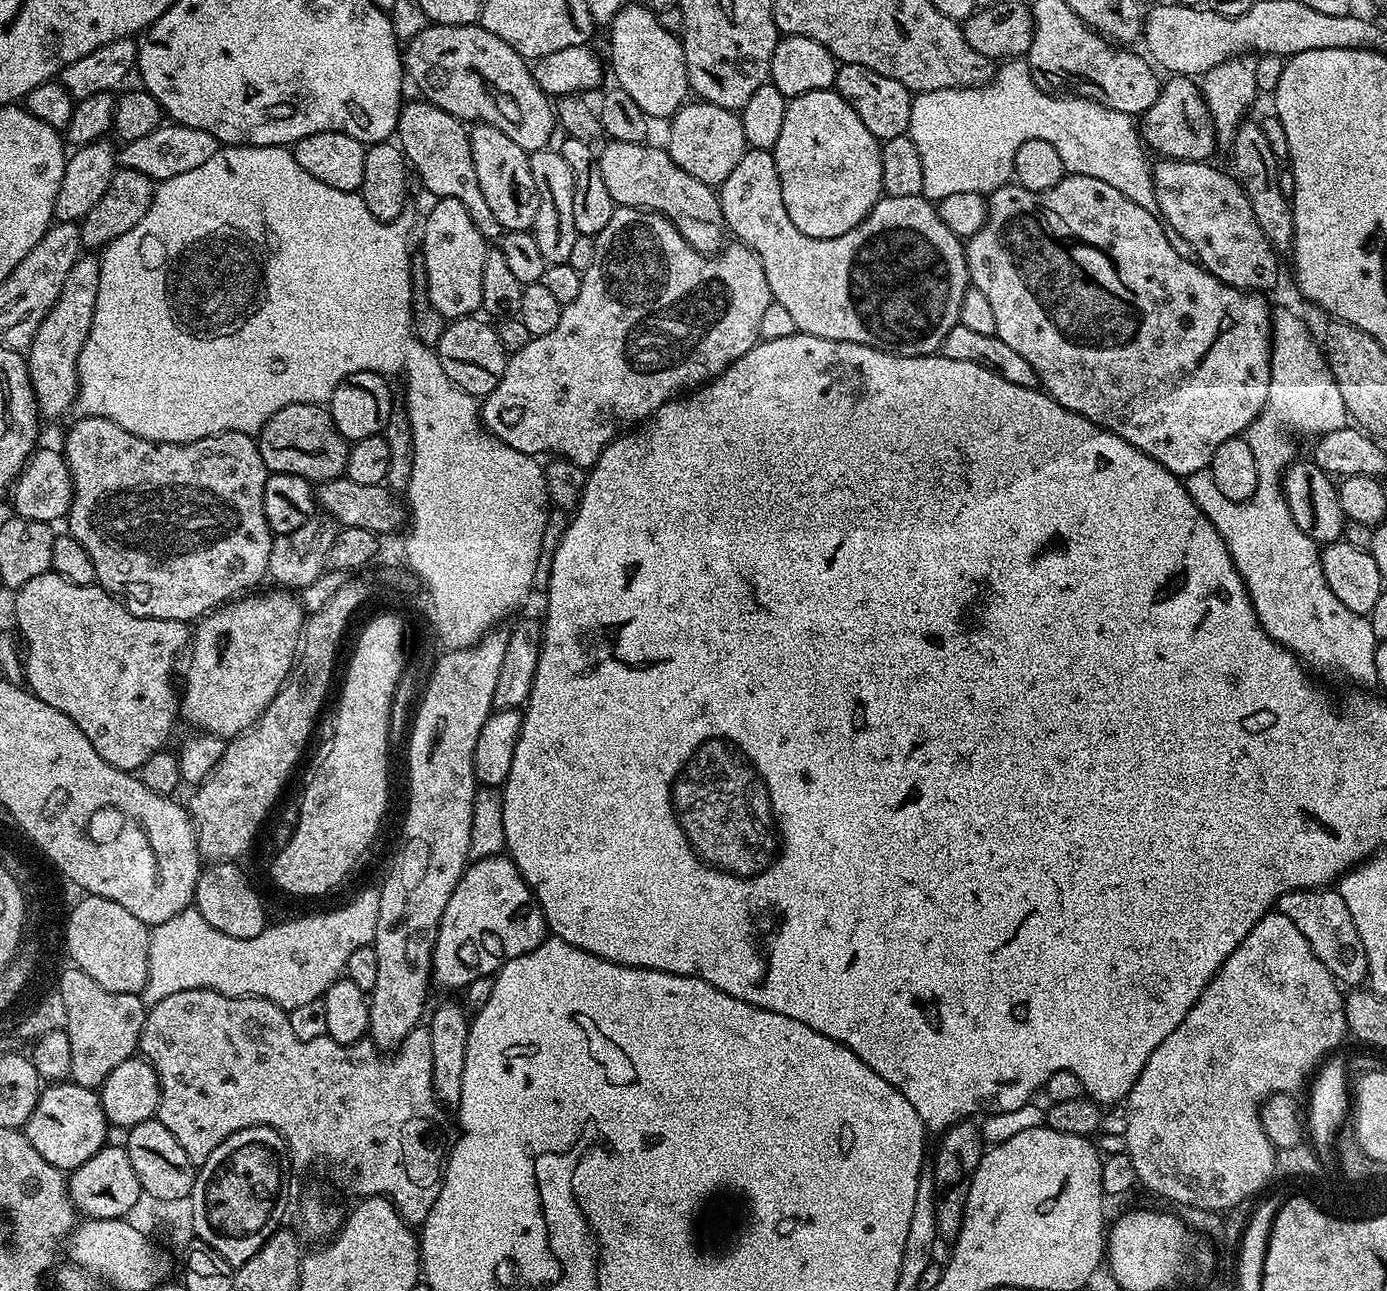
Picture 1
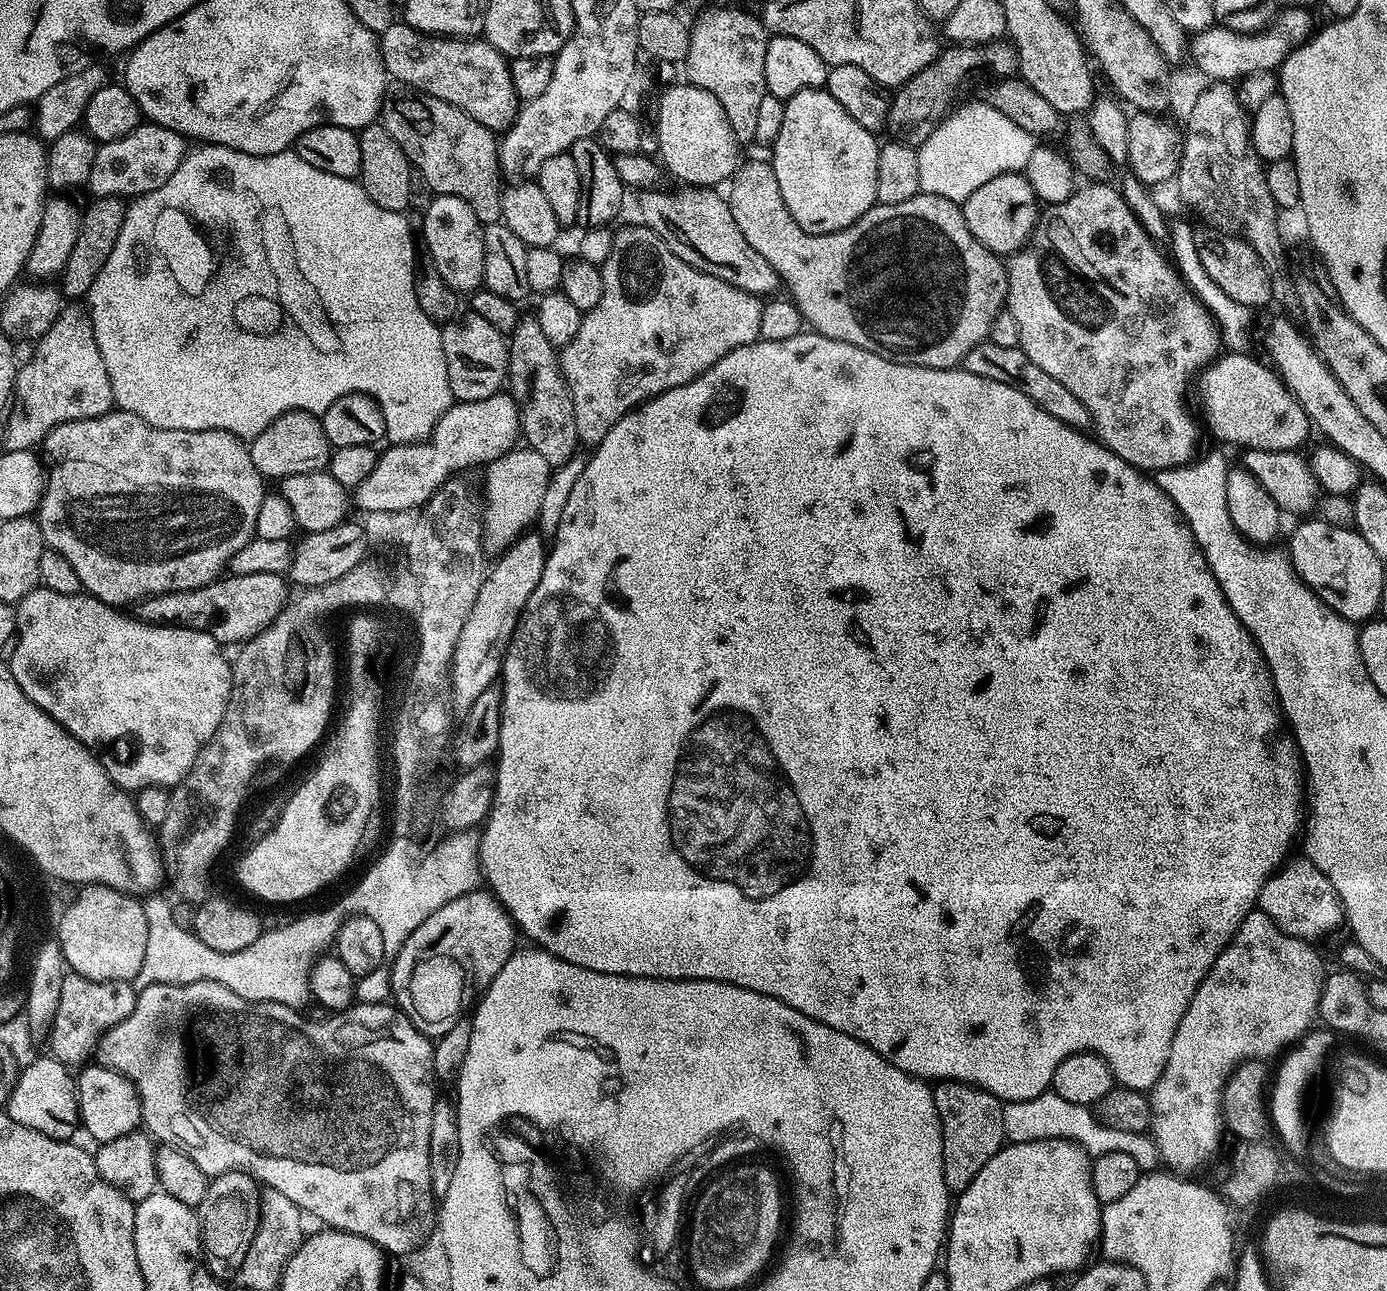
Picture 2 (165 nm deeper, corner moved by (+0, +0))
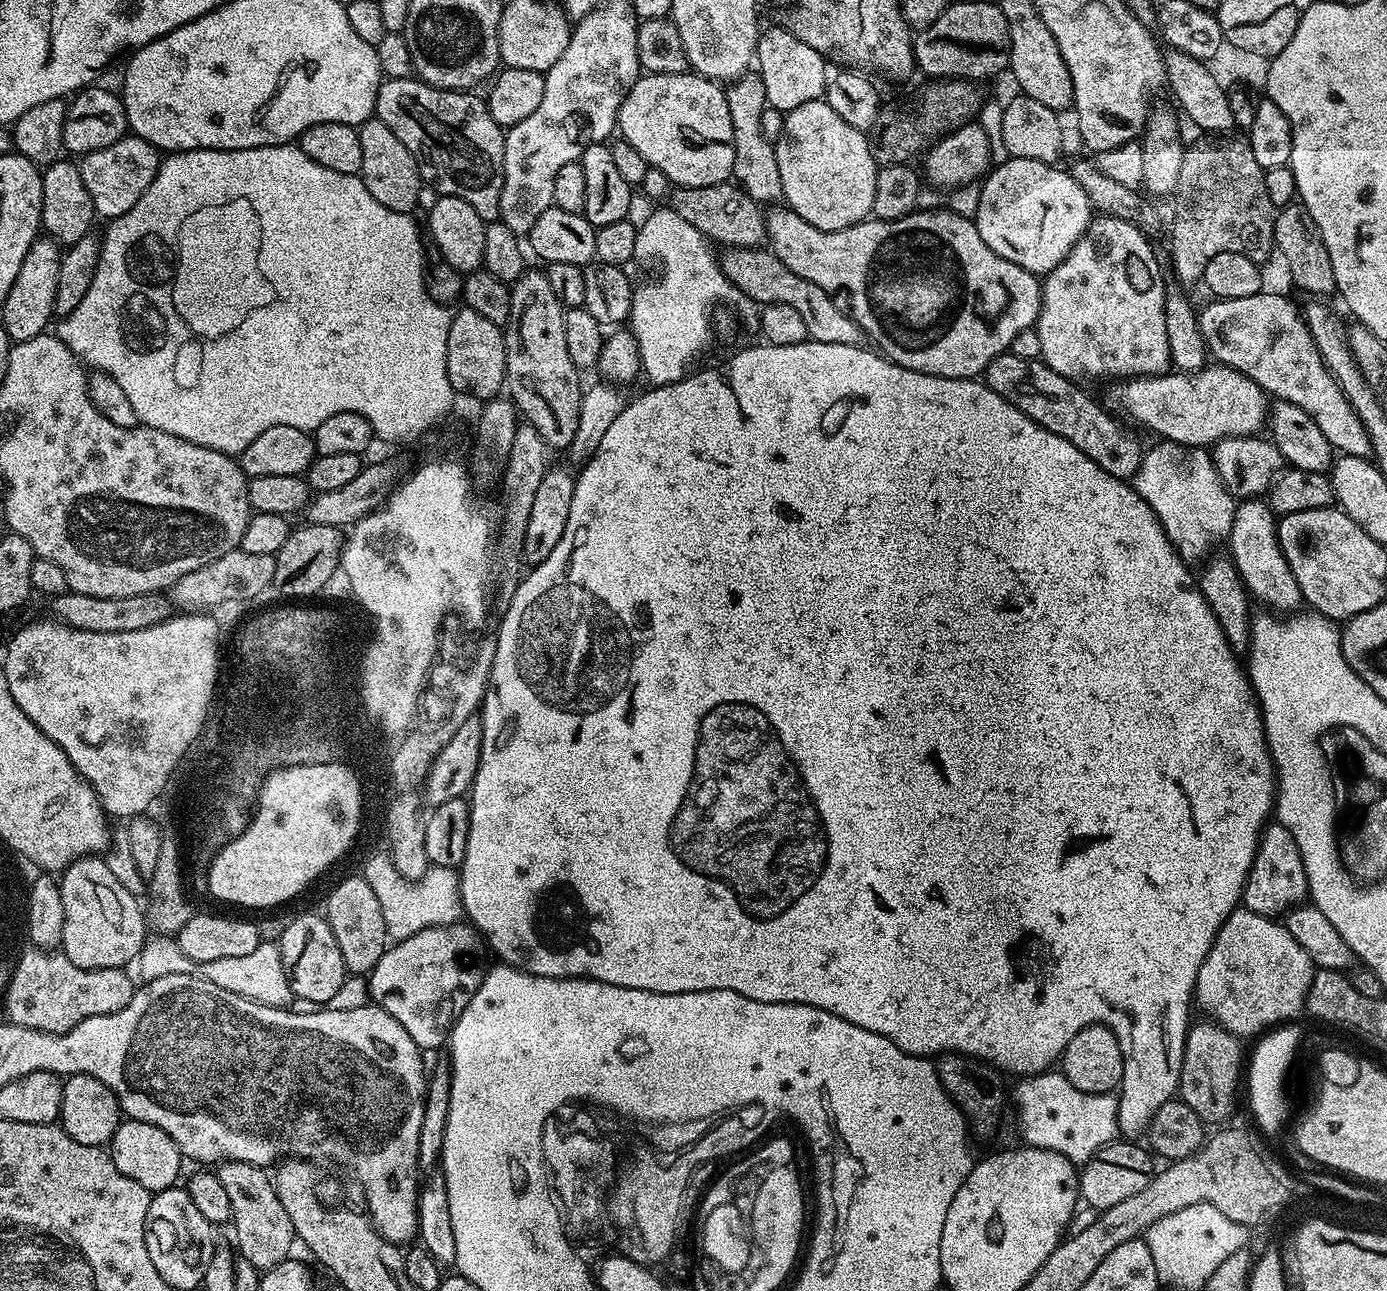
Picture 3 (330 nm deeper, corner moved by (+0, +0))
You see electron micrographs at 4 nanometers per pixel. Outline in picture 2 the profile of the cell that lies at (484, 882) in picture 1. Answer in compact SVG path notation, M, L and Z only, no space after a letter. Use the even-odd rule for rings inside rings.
M488 890L454 898L410 933L391 961L392 987L396 996L412 1003L411 1015L423 1025L425 1036L438 1038L461 1020L464 1007L483 993L512 957L516 936L517 925Z

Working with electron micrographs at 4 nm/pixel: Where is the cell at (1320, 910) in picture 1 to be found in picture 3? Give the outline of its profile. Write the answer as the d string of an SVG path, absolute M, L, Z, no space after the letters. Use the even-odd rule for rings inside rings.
M1278 822L1269 823L1260 833L1260 844L1256 847L1254 860L1244 883L1243 907L1249 908L1250 911L1259 916L1280 918L1287 913L1288 909L1305 903L1307 896L1306 866L1302 866L1302 854L1298 854L1298 842L1294 842L1294 834L1290 834L1290 830L1286 830L1286 826L1282 826Z

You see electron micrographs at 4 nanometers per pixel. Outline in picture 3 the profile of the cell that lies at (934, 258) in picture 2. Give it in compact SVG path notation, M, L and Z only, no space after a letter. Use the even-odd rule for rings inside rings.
M772 206L767 209L764 217L766 240L768 244L772 243L770 245L772 255L778 257L787 268L794 270L794 274L806 278L806 282L814 282L814 286L822 286L822 290L826 290L828 295L835 299L836 303L847 312L848 317L864 331L865 337L869 341L872 339L877 344L873 345L881 356L928 378L945 376L955 380L966 380L979 377L995 356L1000 356L1011 349L1014 338L1018 338L1018 334L1022 334L1022 330L1035 325L1037 318L1040 317L1042 284L1037 273L1027 272L1022 266L994 254L994 250L990 250L990 246L986 246L986 242L982 242L982 234L978 234L975 223L969 217L960 216L951 210L943 211L923 212L923 210L917 210L911 212L909 216L903 216L897 220L869 218L837 232L823 232L810 226L810 222L806 222L806 218L802 218L791 208Z

